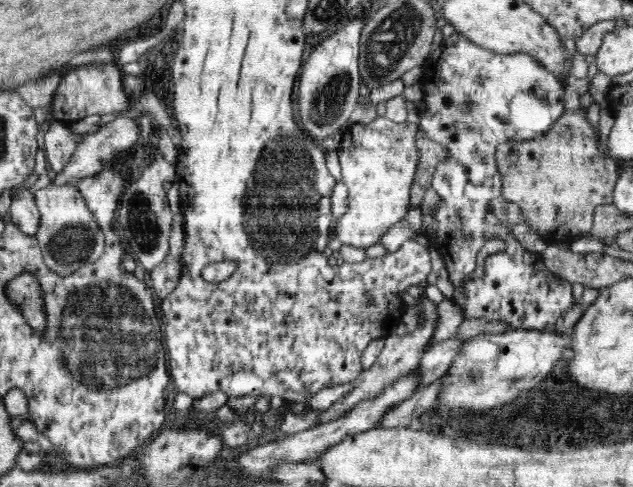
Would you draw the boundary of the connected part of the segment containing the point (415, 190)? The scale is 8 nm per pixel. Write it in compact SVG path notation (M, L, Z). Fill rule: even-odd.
M419 126L416 132L416 145L420 151L420 162L416 168L416 176L412 182L412 196L410 196L411 206L420 207L420 202L426 194L426 188L430 188L432 184L432 174L438 166L438 162L446 160L450 153L446 147L430 140L428 135Z

